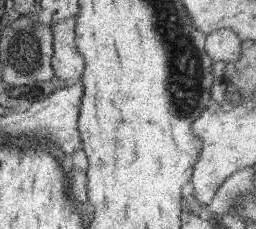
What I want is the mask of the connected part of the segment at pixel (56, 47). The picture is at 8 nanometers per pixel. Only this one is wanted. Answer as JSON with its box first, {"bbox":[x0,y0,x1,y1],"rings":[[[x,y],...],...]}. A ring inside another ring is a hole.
{"bbox":[50,18,85,82],"rings":[[[75,18],[50,24],[53,31],[53,58],[51,66],[54,75],[65,82],[82,78],[85,61],[76,47]]]}

